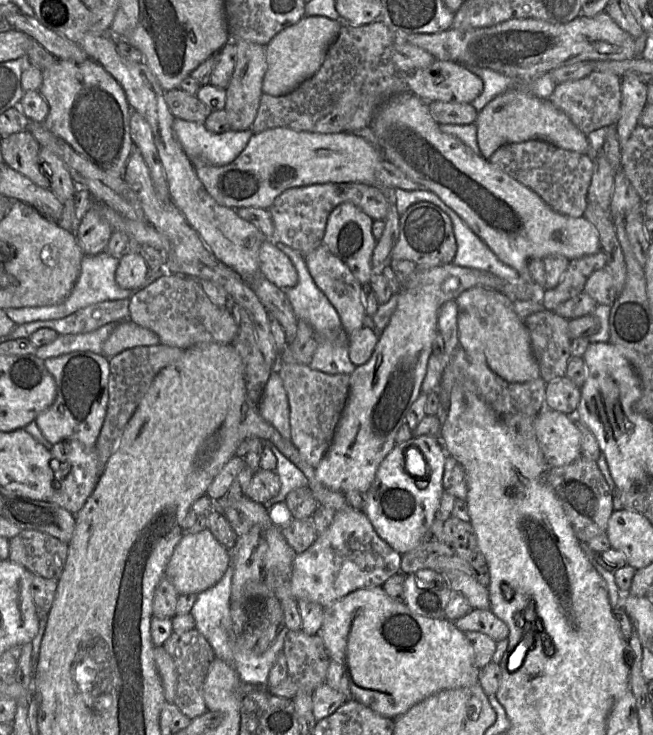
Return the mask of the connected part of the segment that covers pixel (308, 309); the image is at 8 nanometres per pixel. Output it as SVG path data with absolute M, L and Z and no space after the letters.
M275 241L275 244L291 259L298 273L297 284L294 287L284 289L292 305L294 314L298 320L303 320L308 323L319 337L319 345L308 366L313 370L327 374L350 375L356 369L356 365L353 364L349 358L349 335L342 325L337 310L315 284L308 270L304 256L280 241Z

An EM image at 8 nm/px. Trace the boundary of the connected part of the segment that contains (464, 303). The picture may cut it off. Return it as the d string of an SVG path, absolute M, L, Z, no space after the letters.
M475 286L468 290L462 292L458 298L456 299L457 306L458 306L458 332L459 332L459 347L464 349L466 352L479 352L481 353L486 360L487 365L489 368L499 377L504 379L507 382L512 383L524 383L528 381L532 381L540 377L540 368L539 364L533 354L532 346L531 346L531 339L529 335L529 331L524 323L524 318L517 313L517 308L514 308L513 302L504 294L497 290L493 290L490 288L485 288L481 286Z

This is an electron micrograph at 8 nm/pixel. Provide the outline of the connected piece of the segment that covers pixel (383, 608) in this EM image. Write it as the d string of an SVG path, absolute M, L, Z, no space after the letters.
M380 586L355 590L336 600L328 607L323 607L323 609L323 623L318 635L324 642L324 647L329 658L342 665L344 668L349 681L352 698L381 716L395 719L405 714L416 704L440 691L468 687L478 682L480 669L475 664L473 648L467 641L464 632L456 627L454 621L450 621L448 619L426 618L414 613L402 600L395 600L391 598Z

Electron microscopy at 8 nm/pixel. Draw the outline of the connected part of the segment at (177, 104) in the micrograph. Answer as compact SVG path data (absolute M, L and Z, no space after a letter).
M179 88L164 91L164 98L174 118L204 124L212 111L196 95Z

